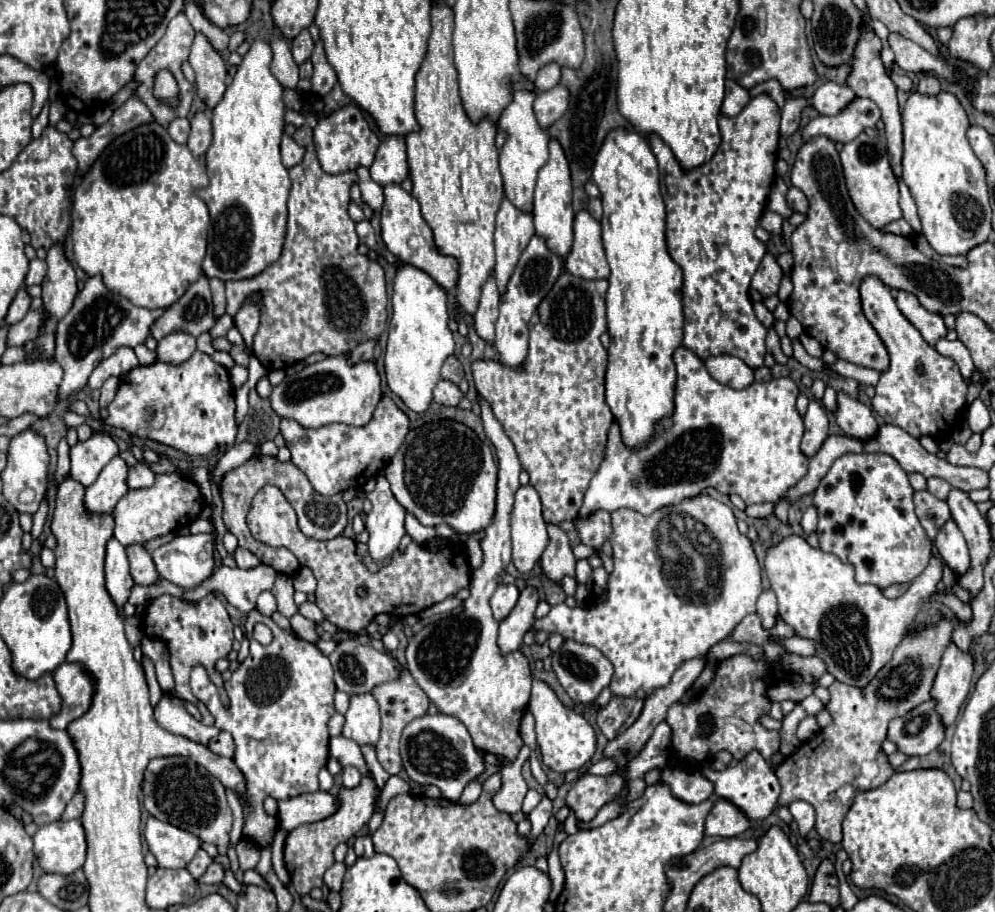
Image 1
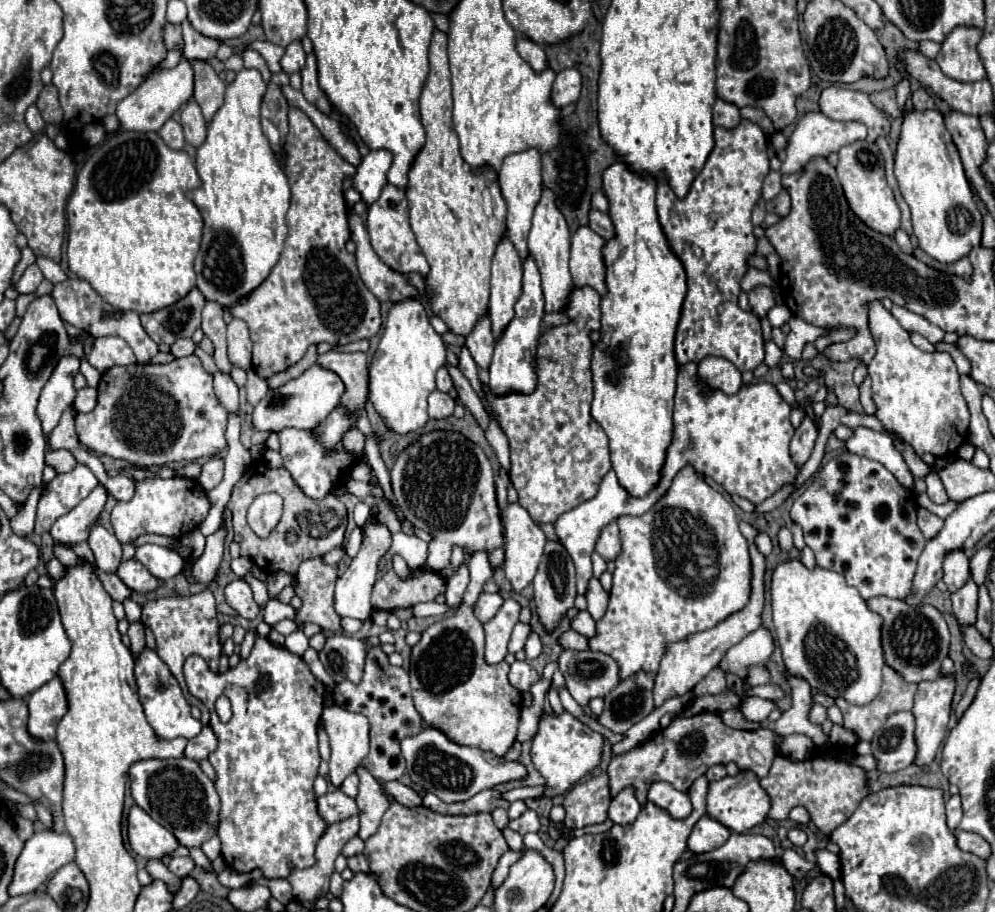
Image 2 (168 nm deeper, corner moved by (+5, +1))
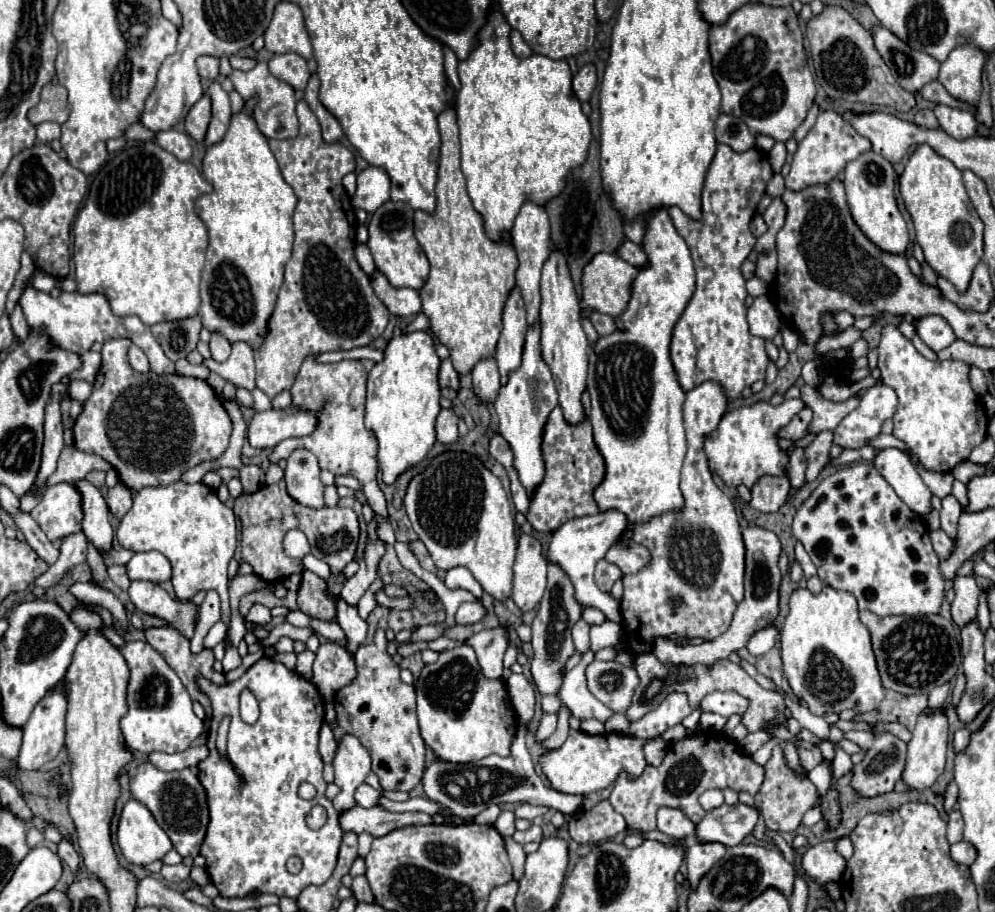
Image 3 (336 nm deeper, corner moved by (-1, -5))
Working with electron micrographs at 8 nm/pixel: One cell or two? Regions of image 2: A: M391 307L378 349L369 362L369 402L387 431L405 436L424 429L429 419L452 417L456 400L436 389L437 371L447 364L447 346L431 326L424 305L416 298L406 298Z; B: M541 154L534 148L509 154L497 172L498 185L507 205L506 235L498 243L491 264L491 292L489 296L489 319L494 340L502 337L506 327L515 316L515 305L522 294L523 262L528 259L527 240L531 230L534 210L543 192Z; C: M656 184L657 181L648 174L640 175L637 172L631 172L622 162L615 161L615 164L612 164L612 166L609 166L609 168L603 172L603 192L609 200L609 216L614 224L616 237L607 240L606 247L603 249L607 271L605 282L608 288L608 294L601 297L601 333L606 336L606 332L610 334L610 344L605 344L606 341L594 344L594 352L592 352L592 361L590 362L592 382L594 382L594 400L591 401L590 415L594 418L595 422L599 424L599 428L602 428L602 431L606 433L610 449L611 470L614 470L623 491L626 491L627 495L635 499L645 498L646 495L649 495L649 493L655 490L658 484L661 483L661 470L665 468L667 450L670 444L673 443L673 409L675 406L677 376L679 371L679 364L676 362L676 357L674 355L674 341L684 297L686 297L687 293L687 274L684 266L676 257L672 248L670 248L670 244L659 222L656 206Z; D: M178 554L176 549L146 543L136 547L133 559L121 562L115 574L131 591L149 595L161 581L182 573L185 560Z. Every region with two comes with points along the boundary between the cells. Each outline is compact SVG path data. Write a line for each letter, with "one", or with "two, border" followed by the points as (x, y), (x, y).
A: two, border (437, 389), (427, 398), (426, 414), (429, 418)
B: two, border (505, 237), (513, 245), (522, 263)
C: one
D: two, border (133, 558), (146, 569), (160, 581)

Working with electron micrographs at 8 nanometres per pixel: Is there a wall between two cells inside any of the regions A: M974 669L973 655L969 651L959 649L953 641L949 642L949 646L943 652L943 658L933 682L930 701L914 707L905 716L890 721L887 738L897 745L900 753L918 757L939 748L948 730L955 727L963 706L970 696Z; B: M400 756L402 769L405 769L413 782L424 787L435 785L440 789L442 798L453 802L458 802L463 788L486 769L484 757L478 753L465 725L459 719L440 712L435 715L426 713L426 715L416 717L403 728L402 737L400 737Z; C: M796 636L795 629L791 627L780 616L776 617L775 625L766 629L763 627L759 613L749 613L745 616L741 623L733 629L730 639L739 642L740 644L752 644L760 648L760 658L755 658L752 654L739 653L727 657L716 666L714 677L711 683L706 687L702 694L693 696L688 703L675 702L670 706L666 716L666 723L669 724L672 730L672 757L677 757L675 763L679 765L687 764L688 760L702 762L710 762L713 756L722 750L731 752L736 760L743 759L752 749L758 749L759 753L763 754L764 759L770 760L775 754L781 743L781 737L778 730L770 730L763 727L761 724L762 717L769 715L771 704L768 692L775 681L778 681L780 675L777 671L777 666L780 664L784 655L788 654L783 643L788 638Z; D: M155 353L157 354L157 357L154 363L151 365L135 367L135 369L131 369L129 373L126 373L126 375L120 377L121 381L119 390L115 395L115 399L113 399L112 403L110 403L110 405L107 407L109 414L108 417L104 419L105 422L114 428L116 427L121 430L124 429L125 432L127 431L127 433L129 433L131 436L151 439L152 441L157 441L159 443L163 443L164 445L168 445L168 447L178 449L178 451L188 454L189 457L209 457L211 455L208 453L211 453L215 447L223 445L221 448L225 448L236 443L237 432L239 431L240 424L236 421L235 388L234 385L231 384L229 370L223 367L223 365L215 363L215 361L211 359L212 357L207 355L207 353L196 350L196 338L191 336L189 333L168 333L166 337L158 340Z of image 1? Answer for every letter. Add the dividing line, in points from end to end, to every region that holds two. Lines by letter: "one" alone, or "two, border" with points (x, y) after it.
A: two, border (931, 698), (936, 702), (938, 714), (942, 723), (948, 729)
B: one
C: one
D: two, border (196, 350), (178, 364), (156, 360)

